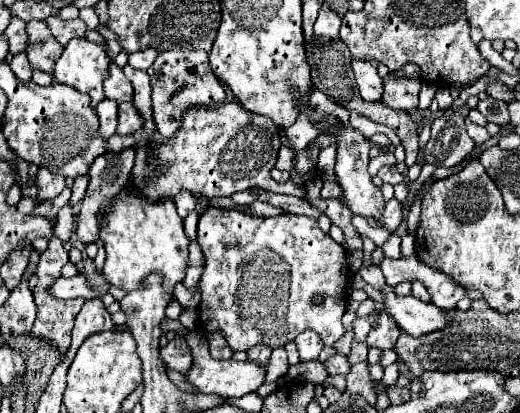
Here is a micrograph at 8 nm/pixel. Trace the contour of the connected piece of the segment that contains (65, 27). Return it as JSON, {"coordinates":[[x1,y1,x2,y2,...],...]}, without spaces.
{"coordinates":[[49,16,45,22,47,22,47,26,51,28,55,40,57,40,61,46,65,46,73,36,83,38,85,32,87,32,87,24,85,24,81,18,61,20,59,16]]}

